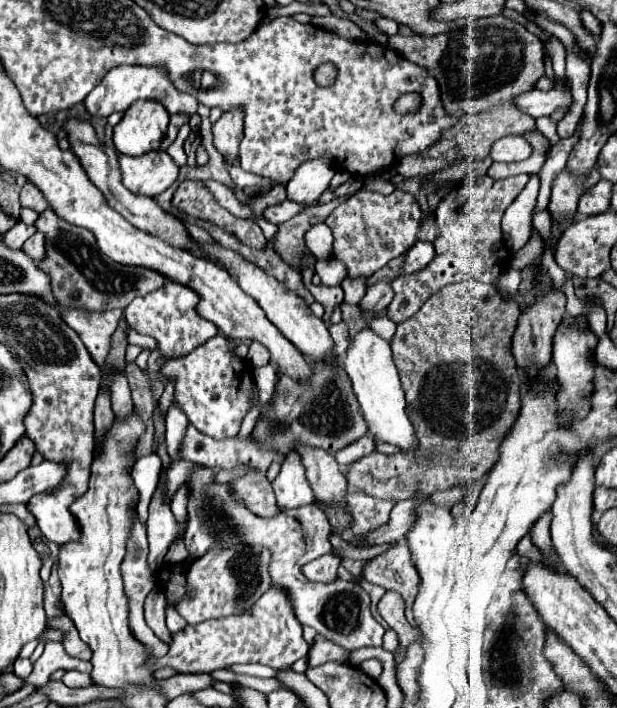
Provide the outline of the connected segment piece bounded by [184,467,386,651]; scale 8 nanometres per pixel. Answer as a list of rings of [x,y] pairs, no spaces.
[[[200,467],[196,469],[190,479],[186,481],[190,487],[190,501],[188,501],[188,529],[184,533],[184,543],[188,553],[194,557],[202,557],[214,541],[222,541],[226,545],[248,543],[248,545],[264,545],[272,551],[270,561],[270,575],[272,585],[284,587],[292,595],[292,603],[296,609],[296,617],[302,625],[314,627],[326,639],[342,645],[348,651],[360,647],[382,647],[384,627],[372,617],[370,613],[370,597],[368,593],[352,581],[340,583],[312,583],[308,581],[300,567],[324,551],[330,551],[332,545],[328,535],[332,527],[328,525],[326,515],[312,503],[300,509],[278,509],[274,519],[252,517],[248,509],[234,501],[230,487],[226,483],[214,483],[214,471]]]

